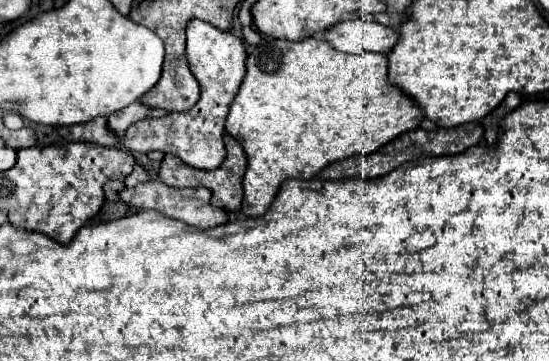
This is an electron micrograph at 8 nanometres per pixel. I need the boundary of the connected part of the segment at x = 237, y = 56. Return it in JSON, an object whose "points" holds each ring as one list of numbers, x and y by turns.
{"points":[[191,20,187,26,187,62,201,86,199,102,187,112,167,114,163,118,145,118,127,128,123,144,129,152,149,154,159,150,163,154,179,156,187,166,199,170,215,170,225,160,225,118,229,106,239,92,241,80,245,78,245,46,243,40,231,32,217,30,203,20]]}

